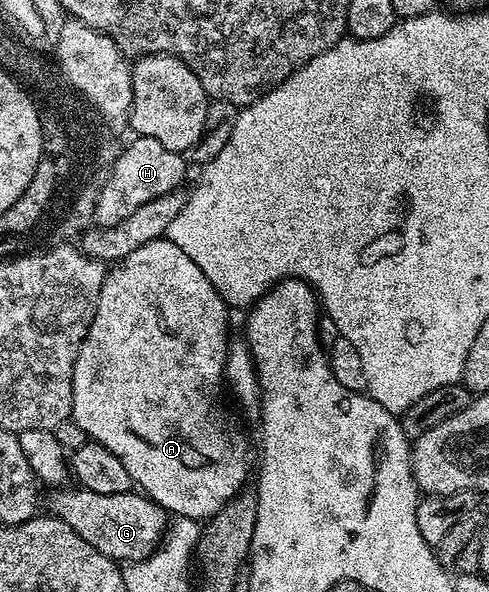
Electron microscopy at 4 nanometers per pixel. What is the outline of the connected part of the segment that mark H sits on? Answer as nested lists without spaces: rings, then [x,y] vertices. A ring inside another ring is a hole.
[[[135,136],[134,139],[124,147],[123,160],[115,169],[115,176],[112,176],[111,183],[103,192],[98,207],[98,218],[101,228],[105,226],[117,226],[117,222],[125,222],[133,210],[145,206],[145,202],[153,202],[153,198],[161,198],[161,194],[169,194],[180,187],[189,164],[180,153],[173,150],[165,150],[157,138],[145,138]]]

